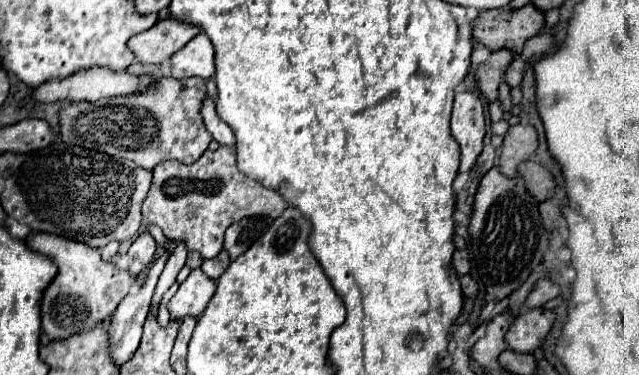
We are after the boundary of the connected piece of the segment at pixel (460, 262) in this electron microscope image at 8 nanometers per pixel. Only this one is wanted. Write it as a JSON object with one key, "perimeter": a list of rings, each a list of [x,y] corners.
{"perimeter":[[[455,251],[453,253],[453,261],[451,261],[453,265],[455,265],[455,271],[459,273],[459,275],[465,275],[465,273],[469,273],[469,257],[467,257],[467,251]]]}

